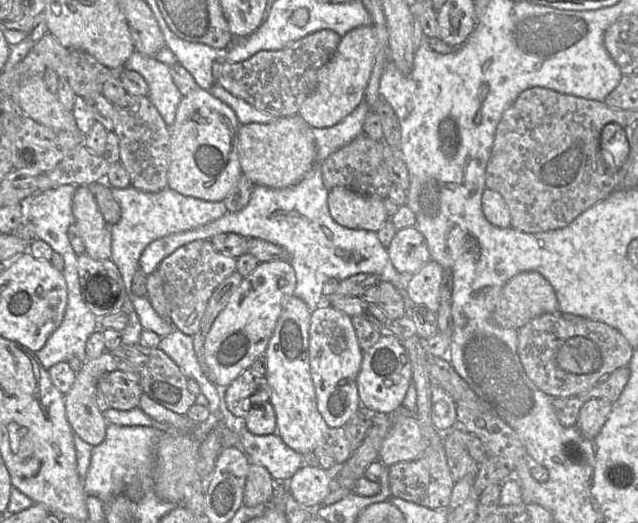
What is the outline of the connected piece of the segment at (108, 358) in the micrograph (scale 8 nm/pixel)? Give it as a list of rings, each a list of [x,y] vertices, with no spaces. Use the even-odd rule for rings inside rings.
[[[105,351],[97,358],[87,359],[80,371],[76,373],[70,391],[65,394],[65,410],[72,431],[93,447],[104,441],[107,428],[107,420],[96,403],[97,384],[105,374],[114,370],[117,370],[117,359],[110,351]]]

